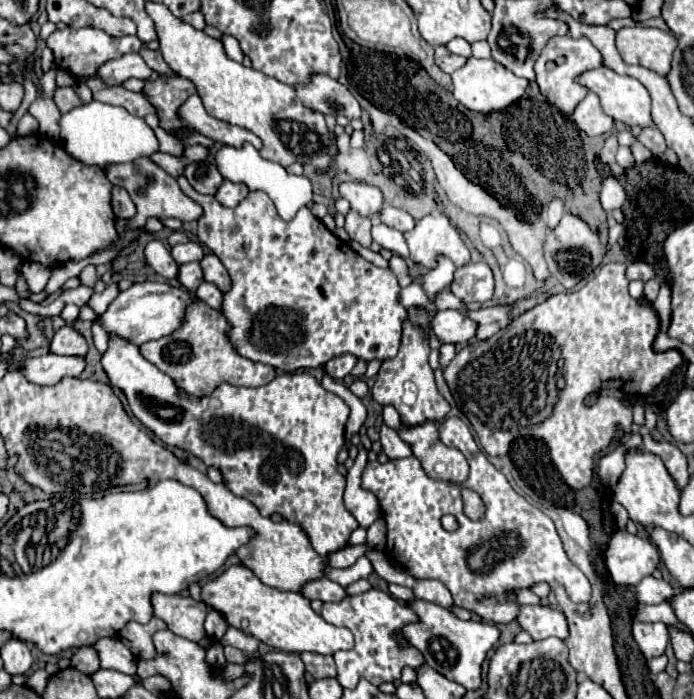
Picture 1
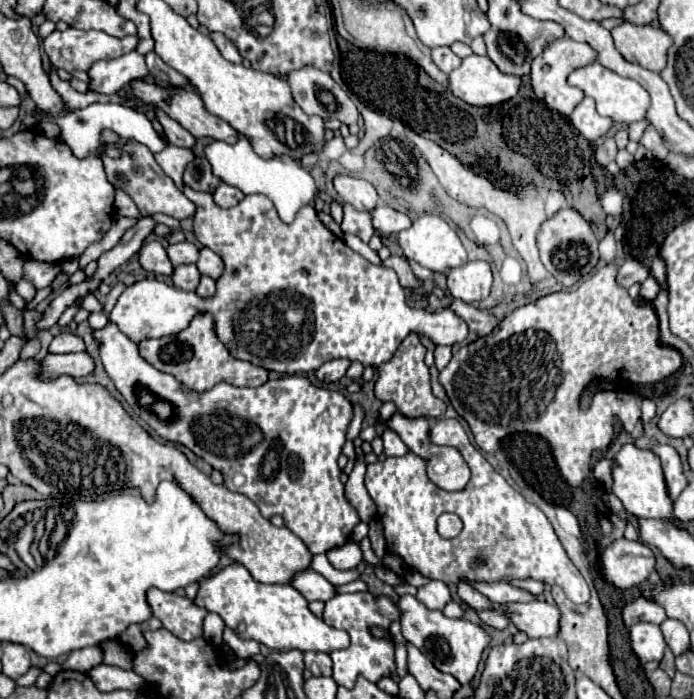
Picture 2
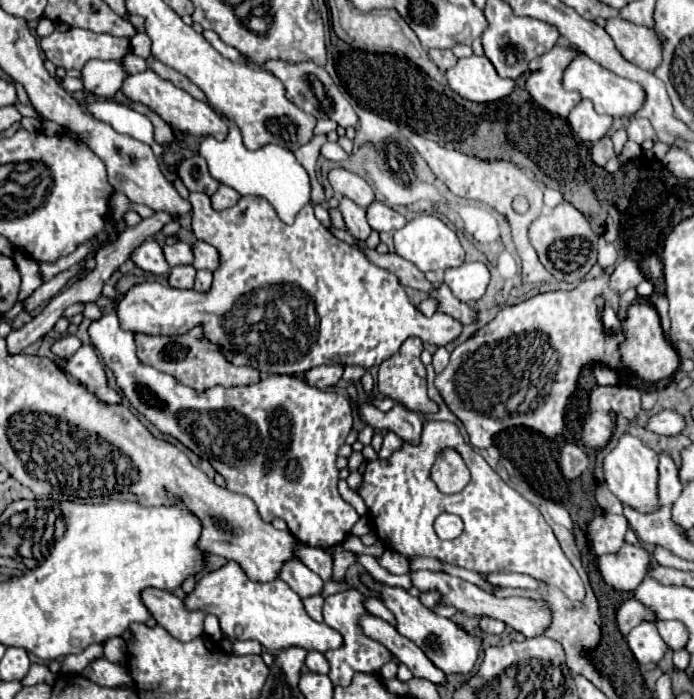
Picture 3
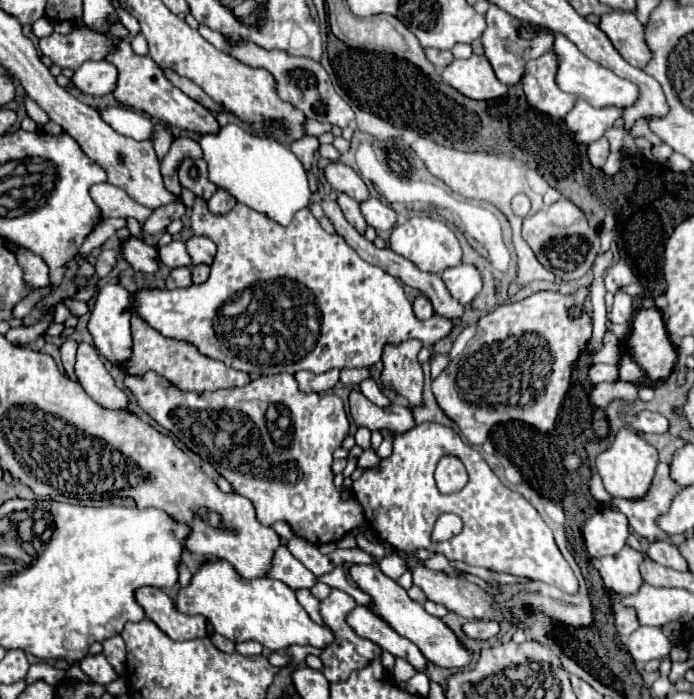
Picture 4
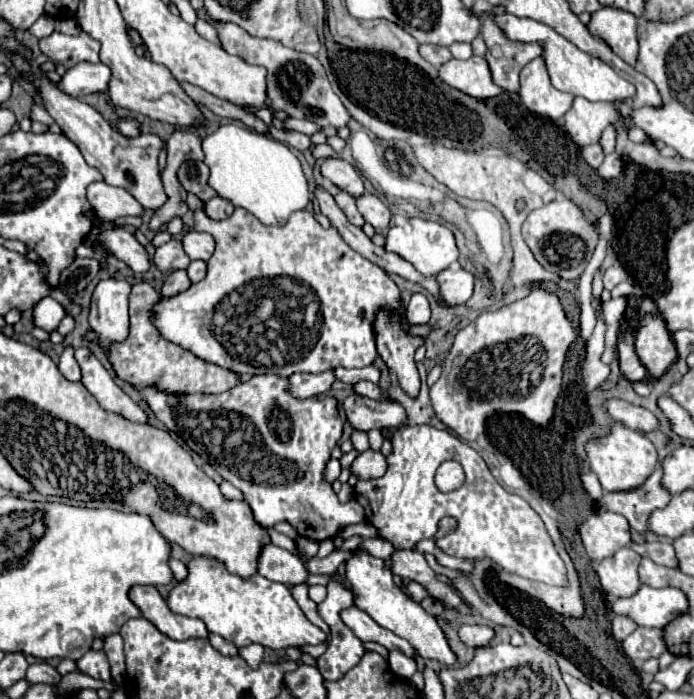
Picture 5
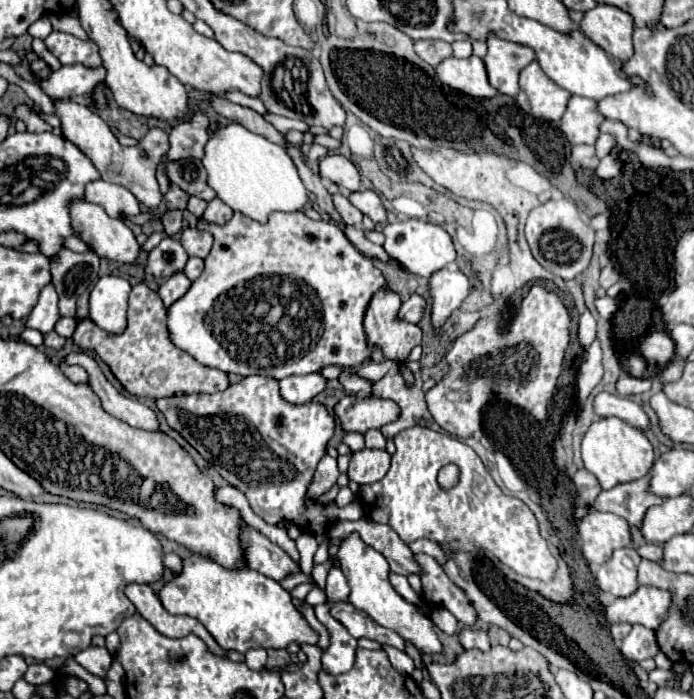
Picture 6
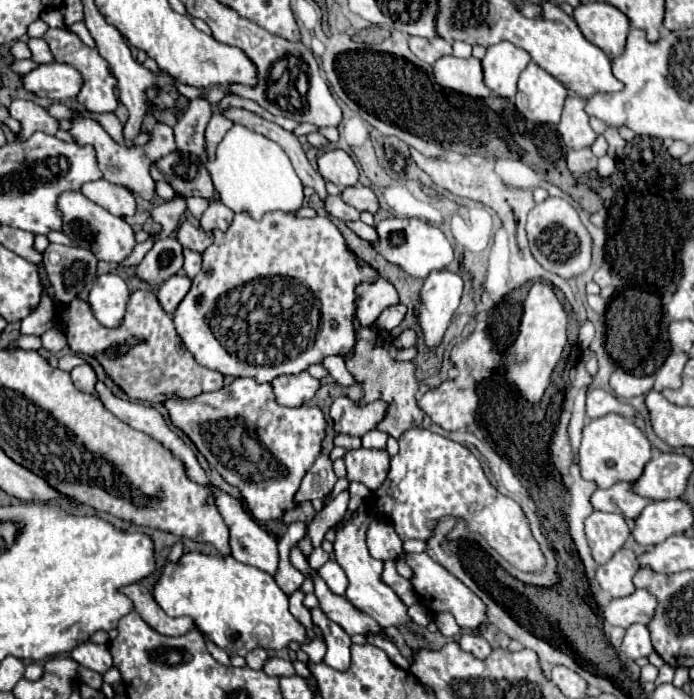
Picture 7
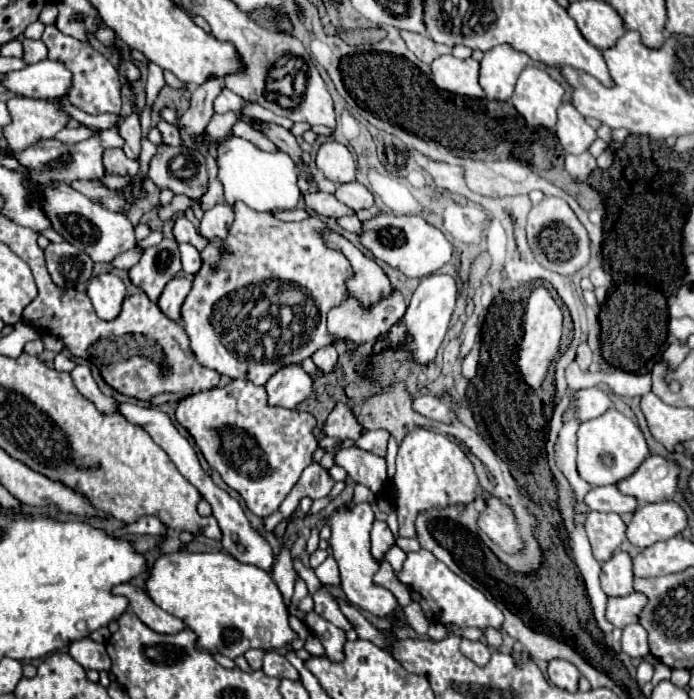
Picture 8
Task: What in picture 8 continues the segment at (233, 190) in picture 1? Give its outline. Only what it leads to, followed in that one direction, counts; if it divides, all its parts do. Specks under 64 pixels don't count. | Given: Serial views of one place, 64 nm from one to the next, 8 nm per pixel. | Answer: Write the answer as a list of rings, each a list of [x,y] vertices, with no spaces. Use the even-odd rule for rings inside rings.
[[[216,204],[212,210],[204,212],[204,218],[200,222],[200,234],[206,240],[224,240],[228,236],[228,230],[234,222],[234,212],[228,204]]]

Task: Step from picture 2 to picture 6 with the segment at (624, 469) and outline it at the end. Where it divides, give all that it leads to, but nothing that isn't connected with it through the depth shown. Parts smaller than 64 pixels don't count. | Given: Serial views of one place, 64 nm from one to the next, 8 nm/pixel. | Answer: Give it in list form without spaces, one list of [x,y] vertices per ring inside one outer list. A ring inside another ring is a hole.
[[[608,416],[608,418],[600,418],[598,422],[594,422],[584,434],[582,462],[584,462],[584,468],[598,478],[602,490],[608,490],[620,482],[646,476],[654,462],[654,448],[640,428],[632,428],[628,422]]]

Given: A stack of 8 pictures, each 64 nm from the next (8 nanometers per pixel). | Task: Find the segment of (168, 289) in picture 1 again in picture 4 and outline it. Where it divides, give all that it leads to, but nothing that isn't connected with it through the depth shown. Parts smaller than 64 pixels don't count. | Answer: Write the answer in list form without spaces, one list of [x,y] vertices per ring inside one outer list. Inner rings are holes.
[[[196,198],[194,208],[192,208],[192,230],[196,236],[208,236],[212,242],[216,242],[218,252],[214,256],[214,262],[210,264],[210,276],[204,284],[192,284],[190,288],[178,288],[178,290],[158,290],[158,288],[150,288],[138,294],[138,308],[136,312],[154,328],[158,330],[162,336],[166,338],[174,338],[174,340],[184,340],[192,346],[196,346],[196,350],[212,360],[220,360],[240,372],[248,372],[252,378],[256,376],[272,376],[272,374],[296,374],[298,370],[310,370],[310,372],[328,372],[332,368],[370,368],[372,364],[376,364],[382,356],[382,346],[392,342],[398,344],[402,340],[410,340],[410,338],[418,338],[424,346],[434,344],[436,340],[444,338],[446,334],[450,334],[452,324],[448,318],[444,316],[432,316],[430,320],[418,320],[412,312],[412,304],[408,302],[402,286],[398,284],[398,280],[390,274],[386,274],[382,268],[368,264],[366,260],[362,260],[356,250],[352,250],[344,238],[340,238],[338,234],[328,234],[326,230],[322,230],[322,226],[318,224],[318,220],[312,216],[312,212],[308,208],[302,208],[300,212],[294,214],[290,226],[280,226],[272,220],[268,220],[266,216],[254,212],[252,208],[244,206],[244,204],[236,204],[228,214],[224,216],[214,216],[210,214],[210,210],[206,208],[206,202],[202,198]]]

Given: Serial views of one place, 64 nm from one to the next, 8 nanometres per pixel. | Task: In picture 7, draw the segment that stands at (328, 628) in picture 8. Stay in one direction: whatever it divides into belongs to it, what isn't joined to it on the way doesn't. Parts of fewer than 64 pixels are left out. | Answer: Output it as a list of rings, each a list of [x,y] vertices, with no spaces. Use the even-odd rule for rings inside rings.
[[[310,610],[312,622],[322,630],[324,642],[326,642],[326,656],[324,662],[332,666],[334,670],[346,670],[350,664],[350,636],[332,620],[326,618],[322,610]]]

